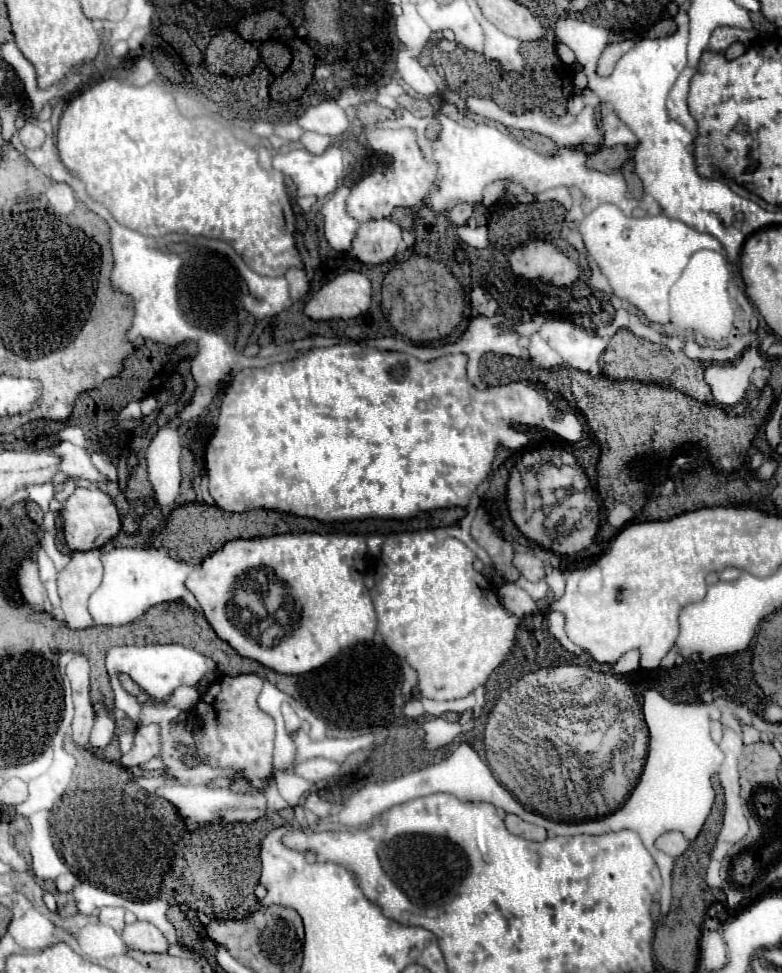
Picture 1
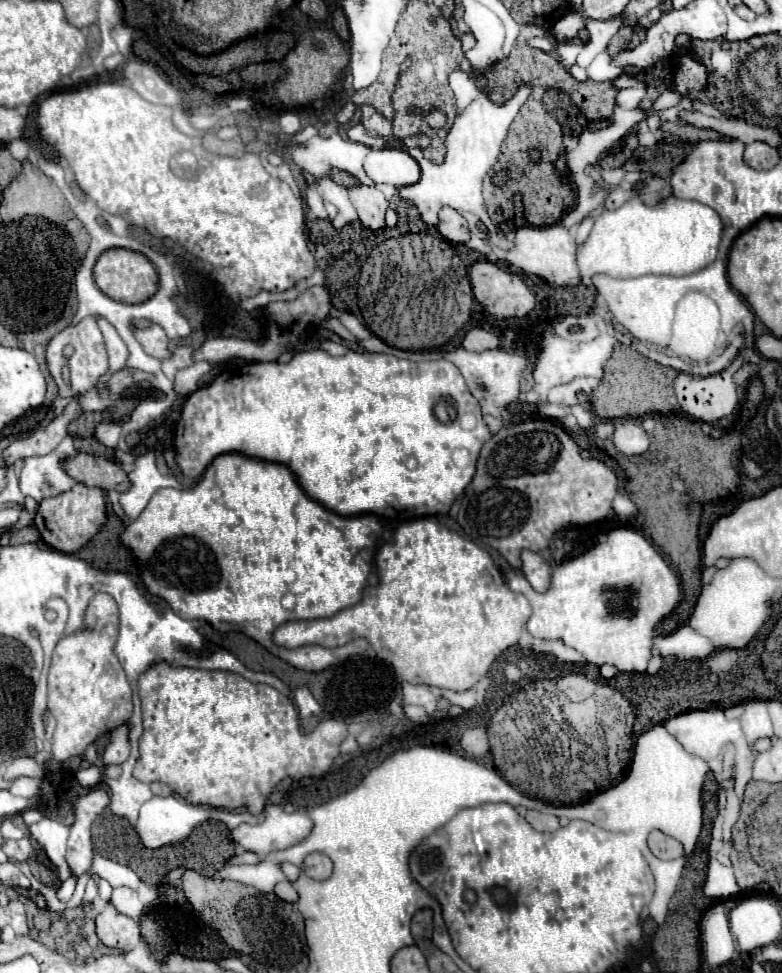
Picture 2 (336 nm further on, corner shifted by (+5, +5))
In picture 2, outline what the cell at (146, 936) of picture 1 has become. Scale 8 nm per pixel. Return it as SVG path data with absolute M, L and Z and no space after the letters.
M110 903L96 917L96 931L106 947L114 947L120 951L130 951L144 941L140 933L140 925L134 923L130 917L120 915L116 907Z

